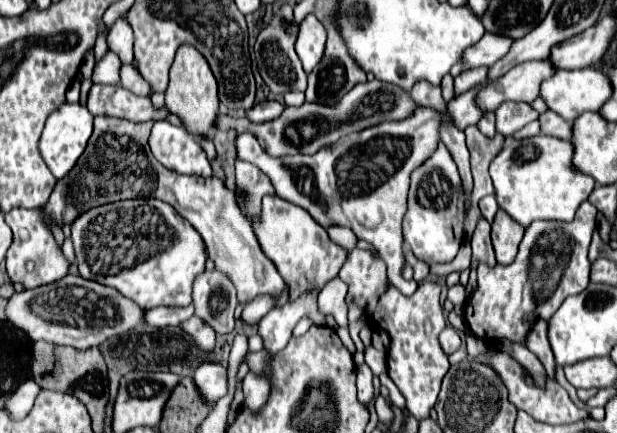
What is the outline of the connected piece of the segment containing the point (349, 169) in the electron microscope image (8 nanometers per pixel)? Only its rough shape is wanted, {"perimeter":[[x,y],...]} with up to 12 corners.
{"perimeter":[[444,112],[366,128],[312,156],[236,138],[280,198],[372,244],[402,278],[410,176]]}

